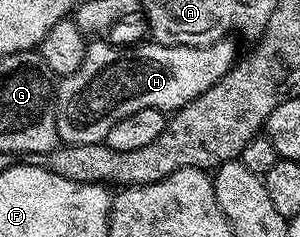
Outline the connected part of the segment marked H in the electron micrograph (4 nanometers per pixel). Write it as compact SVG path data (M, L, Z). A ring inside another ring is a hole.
M94 38L86 45L84 62L76 74L57 81L54 93L54 121L62 144L101 144L108 130L120 118L136 110L155 108L173 114L188 102L200 98L230 73L236 63L230 38L208 46L168 46L138 44L135 48L117 48Z

